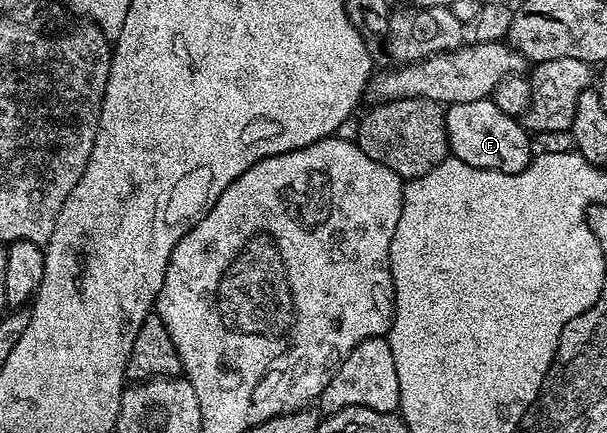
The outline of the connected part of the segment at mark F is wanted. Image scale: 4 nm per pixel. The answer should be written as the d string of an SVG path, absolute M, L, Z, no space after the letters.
M492 97L455 102L445 110L445 127L449 137L449 153L471 168L498 170L504 174L523 172L535 157L530 131L514 115L503 112Z

